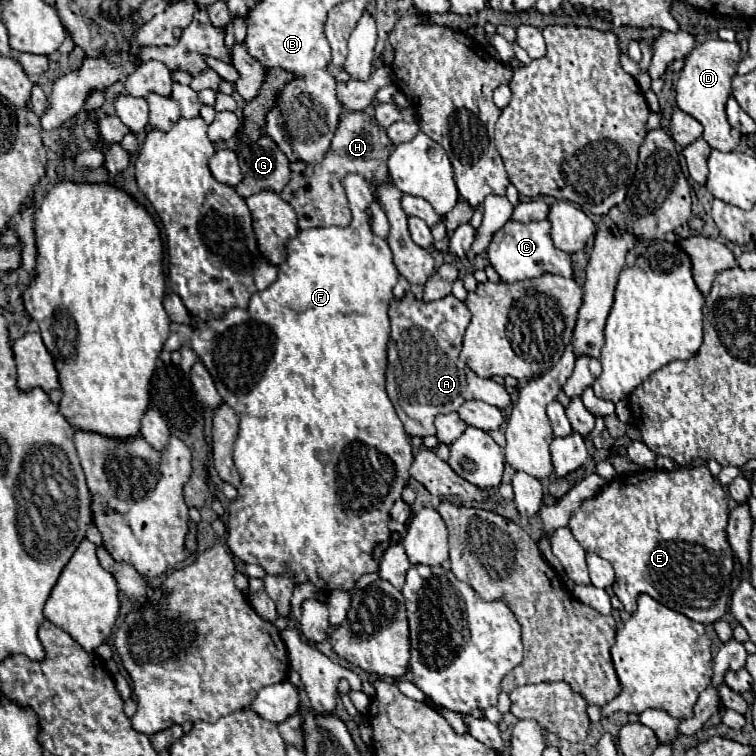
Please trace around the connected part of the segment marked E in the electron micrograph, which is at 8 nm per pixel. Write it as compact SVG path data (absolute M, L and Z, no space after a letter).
M695 461L679 471L641 471L609 481L597 495L585 499L571 515L567 529L587 553L607 559L615 569L615 595L627 613L637 611L637 595L647 593L655 601L711 625L727 611L733 591L733 553L727 541L729 495L709 473L707 463Z

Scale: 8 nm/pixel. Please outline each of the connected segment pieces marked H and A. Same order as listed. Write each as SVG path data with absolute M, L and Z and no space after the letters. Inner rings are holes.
M345 111L325 157L319 163L307 165L303 173L291 173L291 181L279 193L279 197L295 209L299 229L347 225L351 221L351 209L345 197L345 189L341 185L343 177L349 173L363 175L373 195L377 197L375 193L377 185L391 183L387 169L387 157L391 151L393 151L393 143L389 141L387 133L379 127L375 117L367 115L365 111Z
M407 293L401 301L391 303L389 319L391 339L397 345L399 361L387 365L387 393L397 407L397 415L403 419L407 435L435 435L435 417L453 413L471 399L481 399L499 409L511 405L511 397L503 385L493 379L477 377L463 361L459 361L463 333L471 321L471 313L463 301L447 295L435 303L423 303Z

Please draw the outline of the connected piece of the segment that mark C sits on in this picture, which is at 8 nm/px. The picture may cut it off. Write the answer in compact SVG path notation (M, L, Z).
M509 219L499 231L493 233L491 243L487 247L487 257L489 257L489 263L493 265L493 269L501 275L501 281L517 283L517 281L541 277L545 273L573 277L571 255L553 245L549 231L551 231L551 223L547 219L529 221L529 223L519 223L519 221Z

